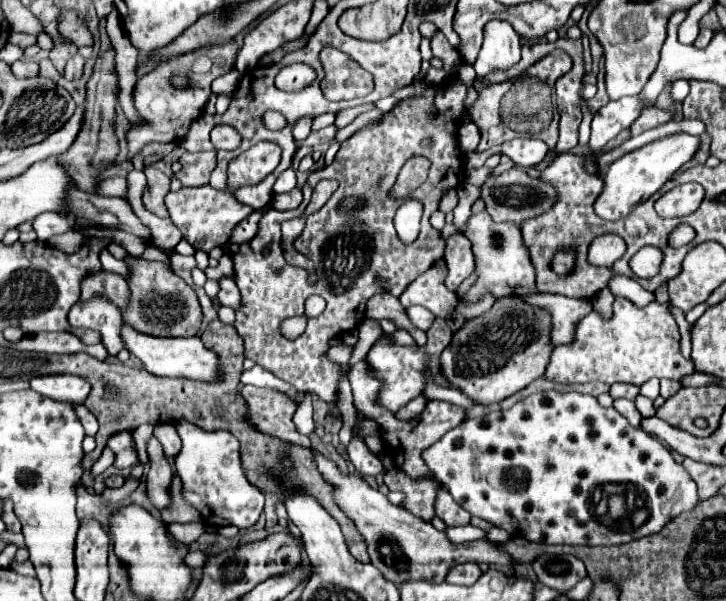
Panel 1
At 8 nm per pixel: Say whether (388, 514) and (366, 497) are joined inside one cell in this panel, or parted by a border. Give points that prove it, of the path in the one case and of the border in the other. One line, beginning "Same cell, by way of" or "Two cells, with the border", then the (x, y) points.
Same cell, by way of (378, 503)

